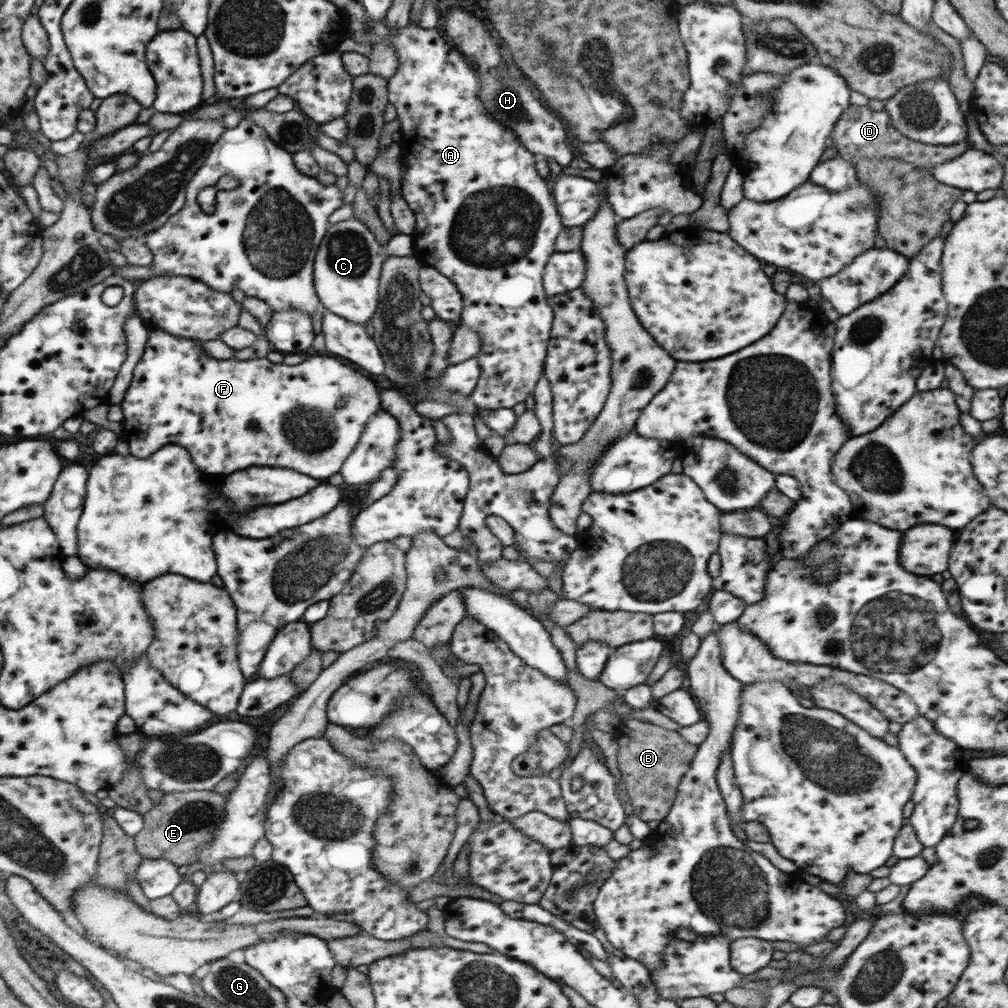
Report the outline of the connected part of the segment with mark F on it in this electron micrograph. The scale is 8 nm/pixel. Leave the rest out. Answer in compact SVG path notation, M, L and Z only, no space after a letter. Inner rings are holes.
M150 330L149 337L144 349L144 354L140 357L133 372L133 379L119 405L123 410L123 440L128 442L130 455L148 458L159 450L159 448L178 445L186 448L192 456L193 463L206 474L228 474L228 472L239 471L242 469L256 468L256 466L278 466L278 468L292 468L300 474L306 474L314 479L327 480L333 474L341 471L341 466L350 456L350 453L358 445L360 436L369 418L374 416L381 409L381 398L379 389L376 384L362 376L360 372L340 364L334 358L328 356L314 356L308 358L296 365L286 365L285 363L272 363L269 359L251 359L251 360L218 360L205 351L201 346L202 340L192 340L183 336L174 336L173 333L164 332L163 330ZM341 400L345 403L339 407L337 404Z

